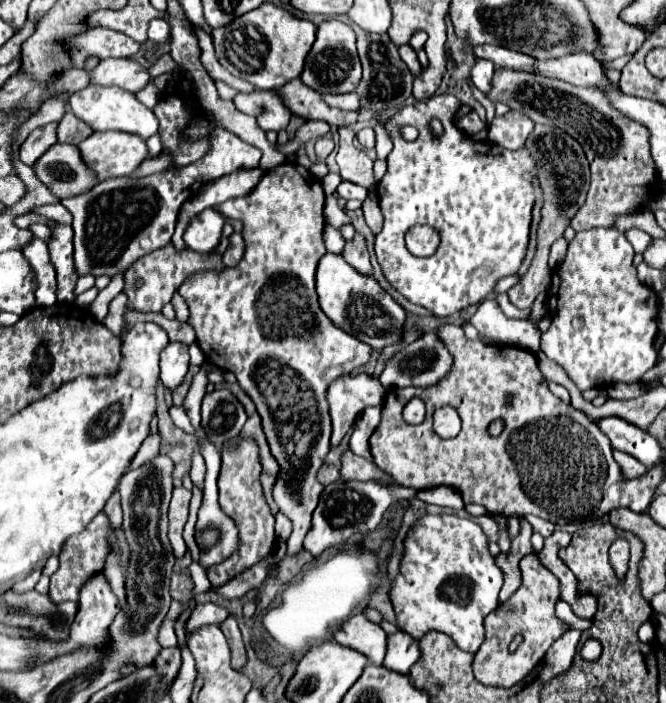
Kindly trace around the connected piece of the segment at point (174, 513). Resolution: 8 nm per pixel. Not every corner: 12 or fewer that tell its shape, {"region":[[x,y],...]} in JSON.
{"region":[[173,489],[168,538],[176,560],[186,554],[182,530],[188,520],[190,490]]}

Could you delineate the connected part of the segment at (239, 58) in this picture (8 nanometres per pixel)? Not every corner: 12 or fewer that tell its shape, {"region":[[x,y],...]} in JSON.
{"region":[[264,2],[212,30],[218,62],[258,90],[304,70],[310,20]]}

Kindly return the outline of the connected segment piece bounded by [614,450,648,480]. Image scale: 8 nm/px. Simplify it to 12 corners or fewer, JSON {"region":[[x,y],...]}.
{"region":[[614,450],[614,460],[626,480],[648,472],[644,464]]}

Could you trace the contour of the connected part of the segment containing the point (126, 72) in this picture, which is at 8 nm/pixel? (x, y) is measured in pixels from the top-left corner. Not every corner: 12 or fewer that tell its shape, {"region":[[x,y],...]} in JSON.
{"region":[[106,58],[90,84],[138,92],[150,80],[130,58]]}

